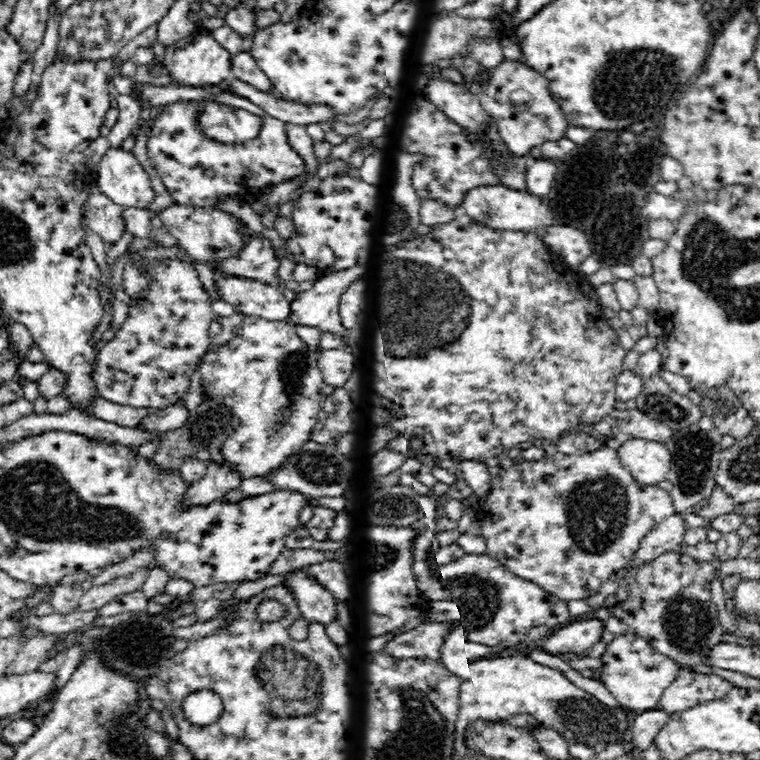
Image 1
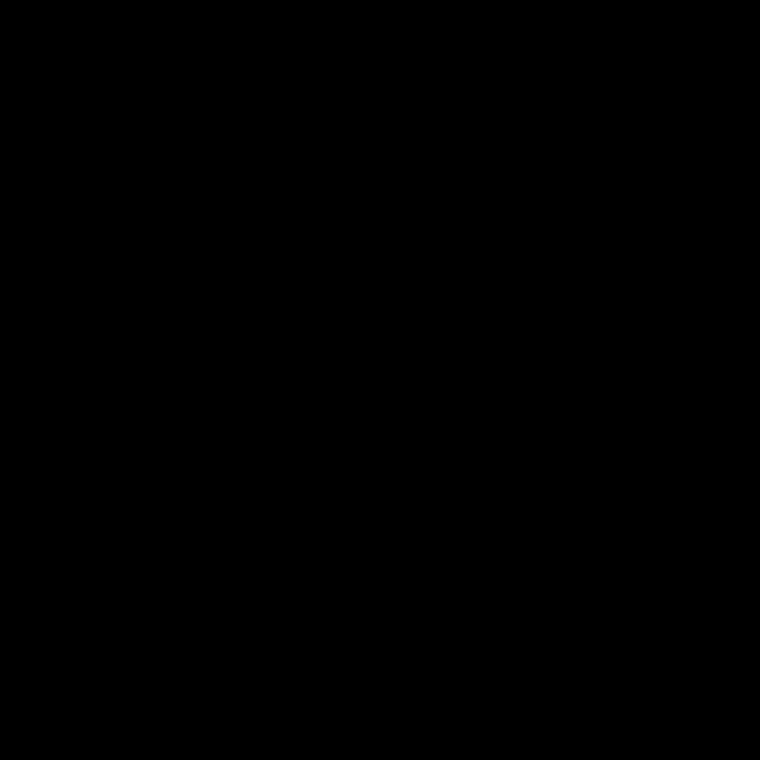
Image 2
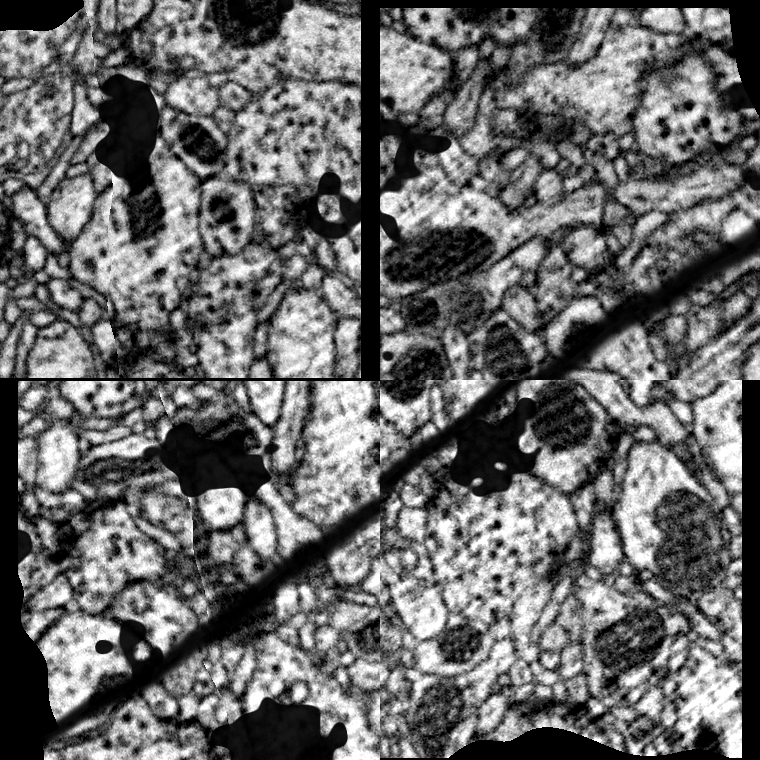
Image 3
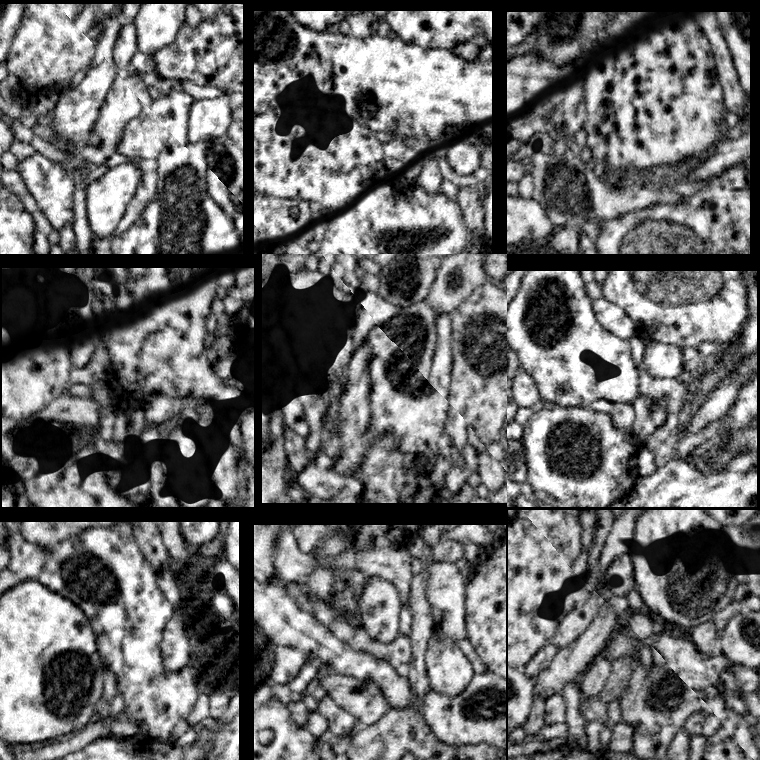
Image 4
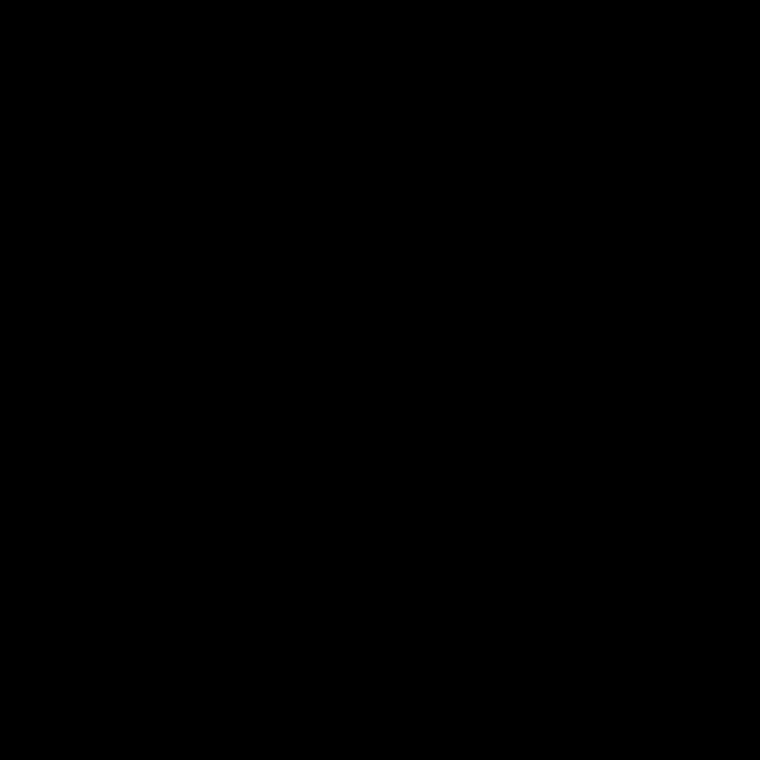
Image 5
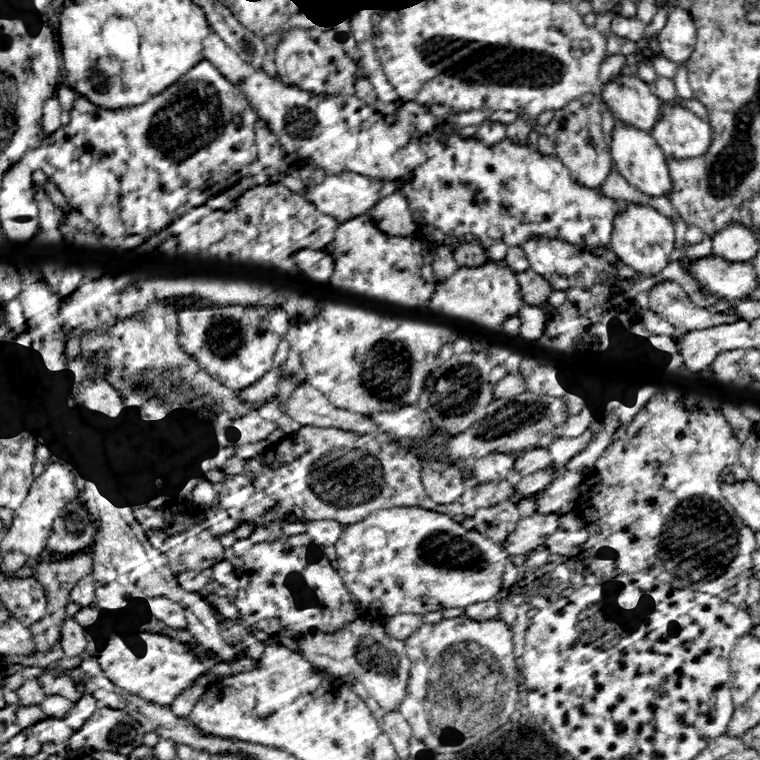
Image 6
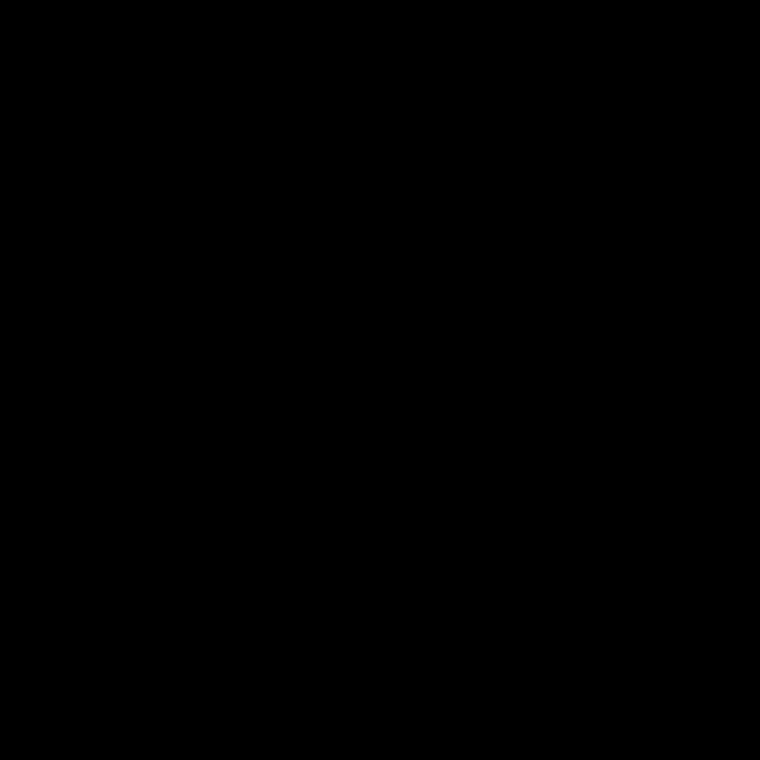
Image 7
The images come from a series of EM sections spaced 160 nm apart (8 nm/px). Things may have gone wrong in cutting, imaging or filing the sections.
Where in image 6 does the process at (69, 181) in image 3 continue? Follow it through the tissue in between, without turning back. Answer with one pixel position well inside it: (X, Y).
(636, 155)

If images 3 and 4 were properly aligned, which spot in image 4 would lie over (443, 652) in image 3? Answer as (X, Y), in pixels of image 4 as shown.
(470, 713)

